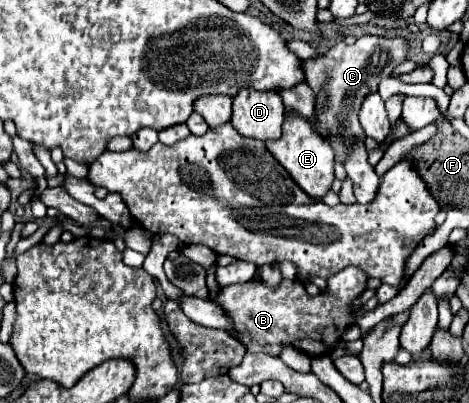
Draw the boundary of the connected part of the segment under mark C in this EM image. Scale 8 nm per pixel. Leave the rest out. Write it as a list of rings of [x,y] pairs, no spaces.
[[[362,35],[358,37],[358,41],[354,45],[346,45],[346,43],[336,43],[330,51],[326,51],[320,57],[314,59],[304,59],[302,61],[302,71],[306,77],[306,83],[314,89],[314,93],[318,95],[318,91],[324,85],[324,77],[330,77],[326,91],[328,91],[328,105],[330,109],[324,115],[316,115],[314,119],[314,129],[322,135],[326,133],[334,133],[344,137],[346,143],[354,141],[354,139],[362,139],[364,141],[364,131],[358,123],[358,109],[362,99],[370,93],[378,89],[378,83],[386,77],[392,75],[392,71],[404,63],[408,59],[408,39],[406,37],[380,37],[380,35]]]

